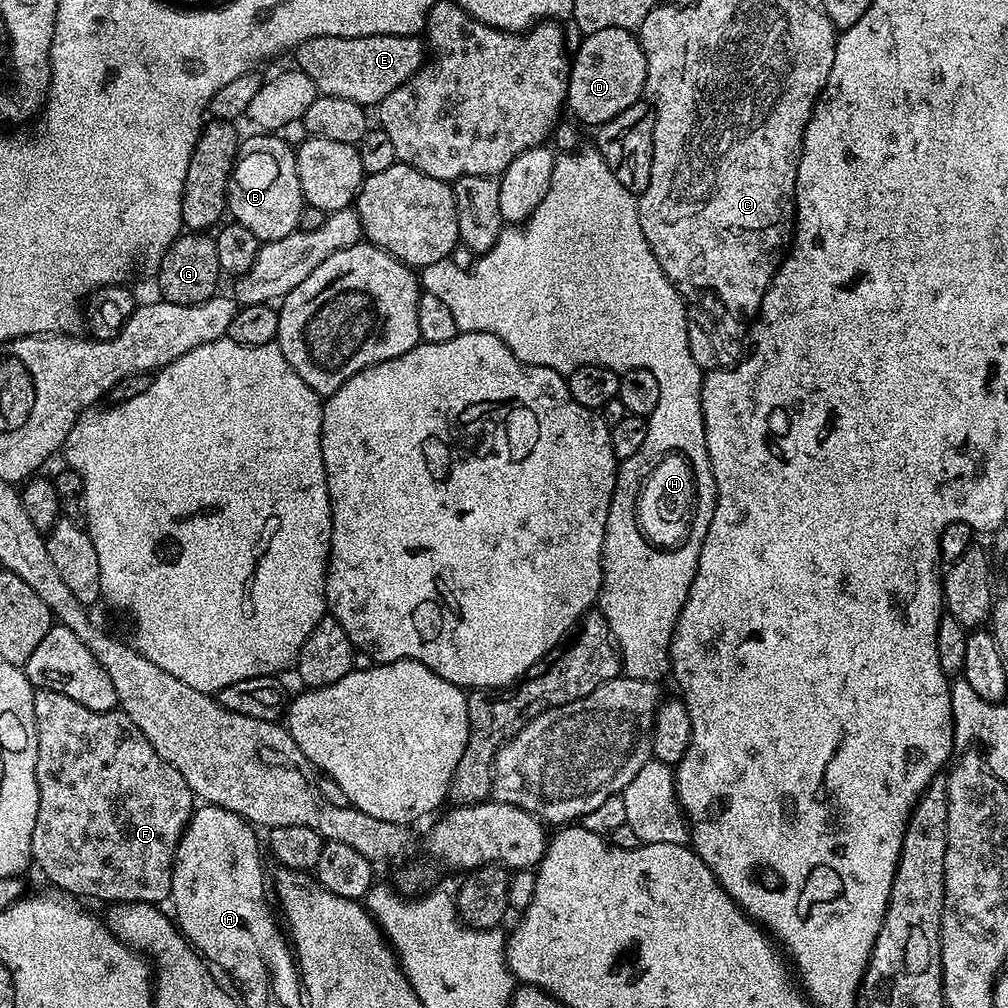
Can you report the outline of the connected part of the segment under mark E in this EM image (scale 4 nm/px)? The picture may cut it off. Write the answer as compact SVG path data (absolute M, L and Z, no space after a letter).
M419 35L414 36L363 36L338 38L315 36L296 45L295 67L314 82L317 93L334 98L350 98L365 106L379 106L386 94L394 94L398 86L407 82L424 65L426 44Z

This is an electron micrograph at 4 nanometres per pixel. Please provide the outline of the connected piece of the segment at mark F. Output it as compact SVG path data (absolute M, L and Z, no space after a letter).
M37 688L31 693L34 698L34 714L36 715L36 821L30 833L30 856L40 867L40 872L61 893L73 892L76 896L89 896L92 900L108 900L114 904L155 904L163 905L172 894L172 867L178 850L178 842L184 833L184 827L194 811L194 797L190 786L186 786L186 778L170 766L162 758L158 758L158 750L146 742L146 734L130 722L125 712L113 710L99 712L86 710L78 702L66 698L66 694L58 694L54 690Z

